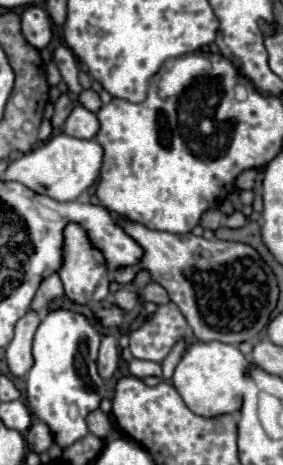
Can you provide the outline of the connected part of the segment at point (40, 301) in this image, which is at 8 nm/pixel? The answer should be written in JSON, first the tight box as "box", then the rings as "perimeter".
{"box":[32,273,64,311],"perimeter":[[[52,273],[50,277],[46,277],[36,295],[34,295],[34,301],[32,301],[32,309],[34,311],[44,311],[48,307],[48,303],[54,299],[54,297],[60,297],[64,295],[64,287],[62,287],[62,281],[58,277],[58,273]]]}

